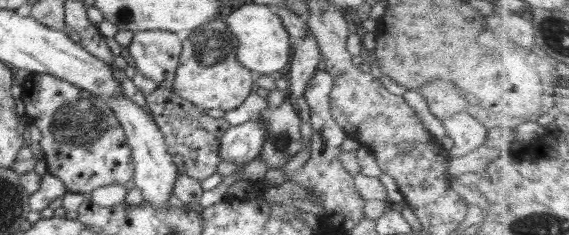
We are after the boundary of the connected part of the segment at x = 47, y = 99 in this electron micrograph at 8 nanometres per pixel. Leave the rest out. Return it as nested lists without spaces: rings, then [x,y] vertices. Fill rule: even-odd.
[[[29,74],[21,87],[20,98],[25,103],[25,116],[41,131],[39,144],[47,172],[56,176],[68,191],[89,194],[100,186],[124,185],[133,178],[134,164],[126,134],[105,100],[53,75]]]

